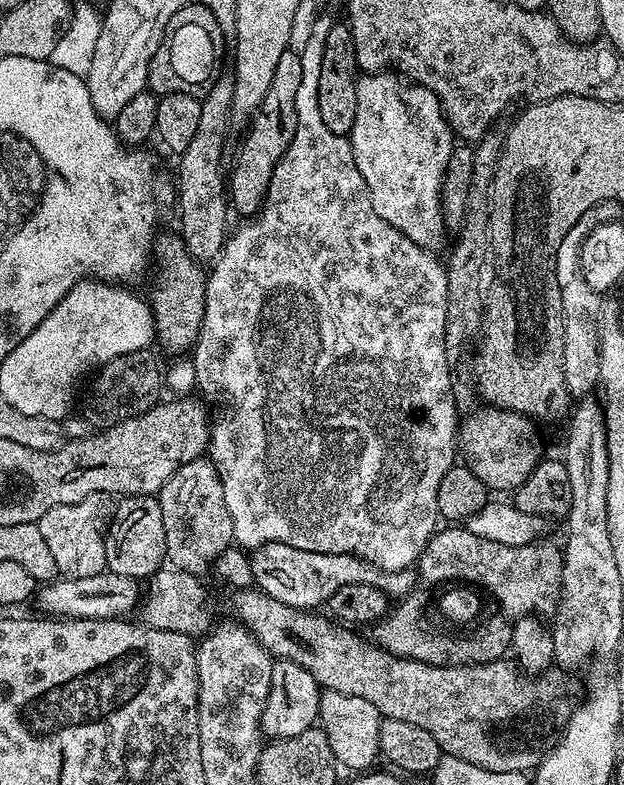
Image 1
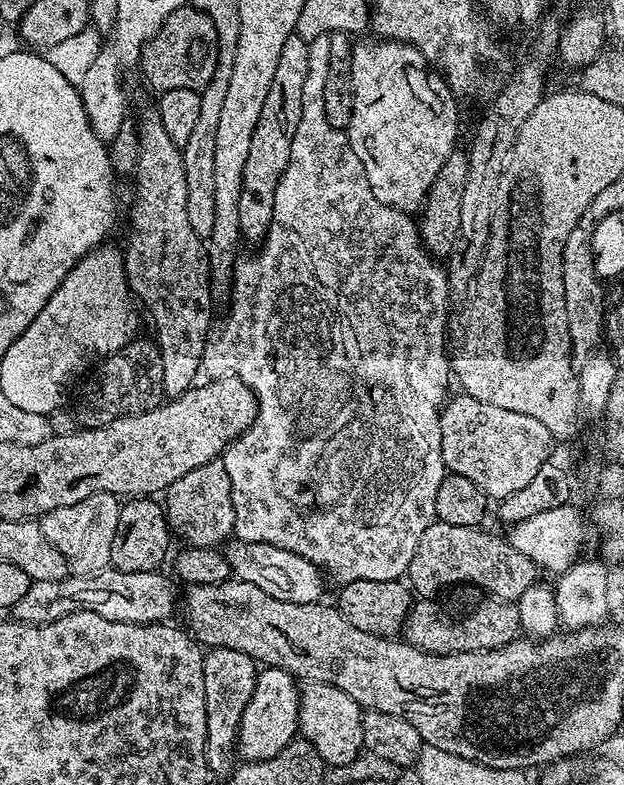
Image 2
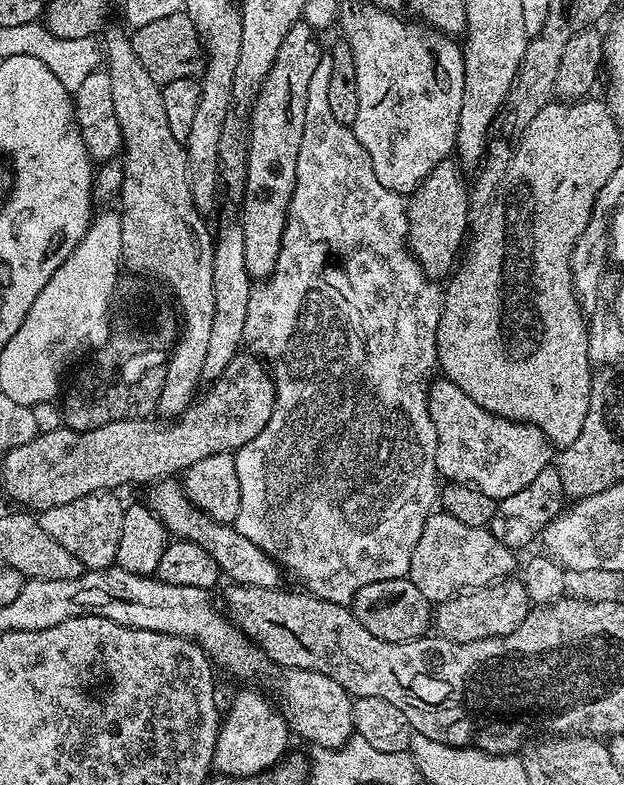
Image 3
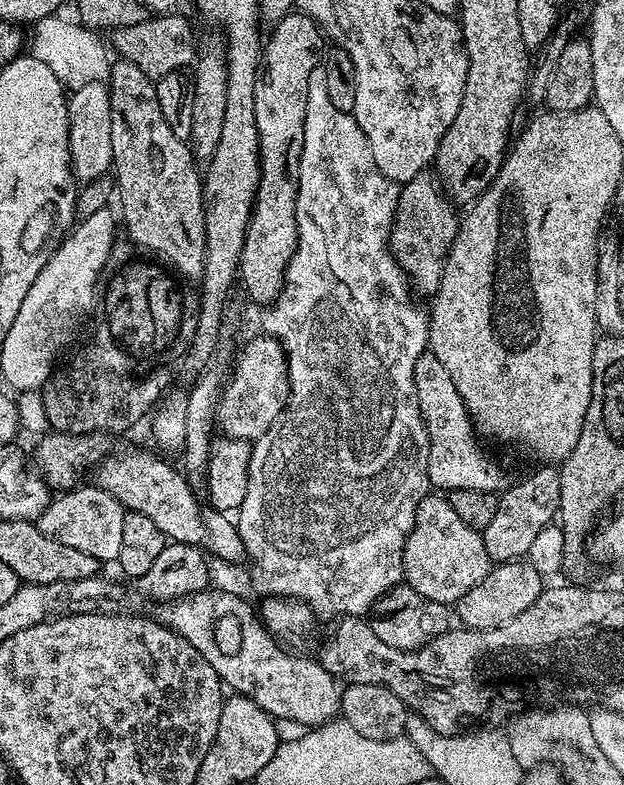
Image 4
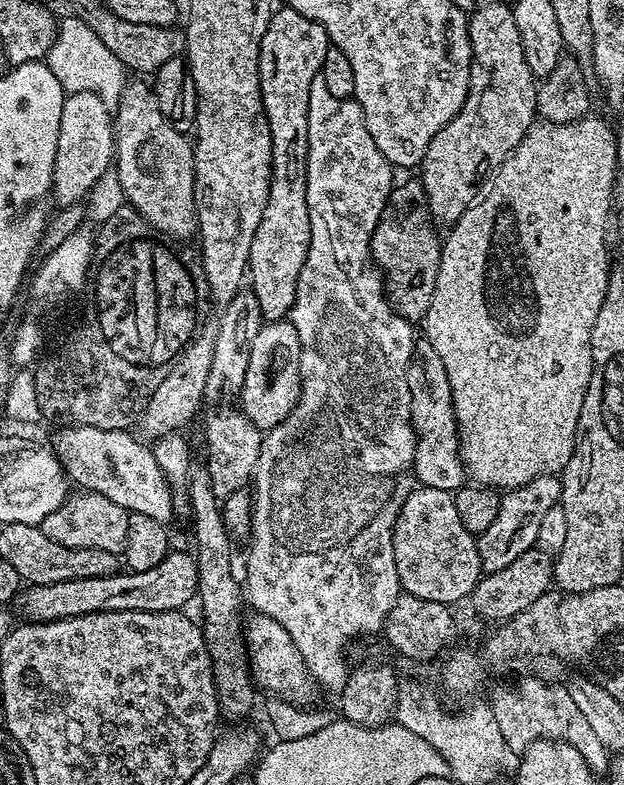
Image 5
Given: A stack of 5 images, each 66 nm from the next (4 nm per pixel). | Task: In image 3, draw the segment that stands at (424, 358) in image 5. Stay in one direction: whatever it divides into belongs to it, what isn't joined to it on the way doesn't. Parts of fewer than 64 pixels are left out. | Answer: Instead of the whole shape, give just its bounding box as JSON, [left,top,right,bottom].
[428,378,554,500]

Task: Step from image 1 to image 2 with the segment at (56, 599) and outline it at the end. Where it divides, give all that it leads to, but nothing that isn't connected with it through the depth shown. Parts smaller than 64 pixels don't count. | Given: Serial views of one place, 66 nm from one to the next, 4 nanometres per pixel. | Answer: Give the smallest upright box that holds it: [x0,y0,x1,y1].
[14,566,178,624]

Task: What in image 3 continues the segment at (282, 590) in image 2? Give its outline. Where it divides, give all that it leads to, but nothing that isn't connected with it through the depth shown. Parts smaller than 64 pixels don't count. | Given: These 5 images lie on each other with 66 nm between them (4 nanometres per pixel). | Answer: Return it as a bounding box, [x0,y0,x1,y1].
[146,479,282,588]

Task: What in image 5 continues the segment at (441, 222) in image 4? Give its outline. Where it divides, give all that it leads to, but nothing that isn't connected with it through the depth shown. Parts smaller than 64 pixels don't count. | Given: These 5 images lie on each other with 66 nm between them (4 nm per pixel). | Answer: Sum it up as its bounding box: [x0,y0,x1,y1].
[372,178,442,322]

